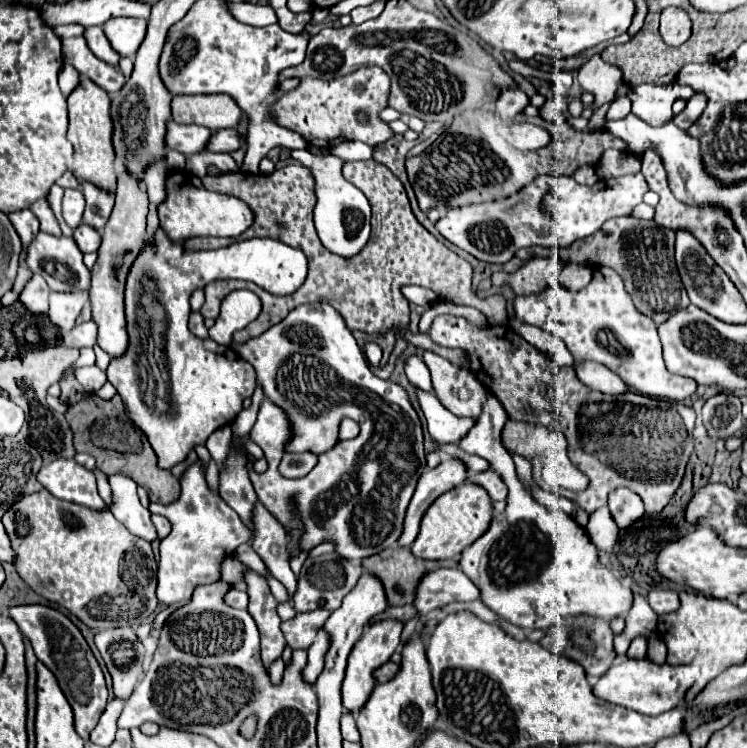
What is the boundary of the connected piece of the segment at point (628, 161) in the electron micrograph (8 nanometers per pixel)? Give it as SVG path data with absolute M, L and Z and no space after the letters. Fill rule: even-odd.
M608 149L603 154L597 176L599 178L615 178L629 172L640 172L641 158L633 152L621 152L621 150Z

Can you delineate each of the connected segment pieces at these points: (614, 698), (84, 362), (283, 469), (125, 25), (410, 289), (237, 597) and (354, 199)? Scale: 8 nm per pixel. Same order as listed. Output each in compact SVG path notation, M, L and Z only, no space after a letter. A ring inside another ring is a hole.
M625 658L619 664L611 666L599 682L593 686L593 694L599 700L647 714L647 716L659 716L661 712L667 712L669 708L675 708L683 702L685 692L693 686L697 678L697 672L691 666L669 666L669 664L653 664L647 658L643 660L631 660Z
M83 348L79 360L73 364L73 370L81 368L81 366L93 366L93 364L95 364L95 352L93 352L93 348Z
M285 452L283 460L279 464L279 472L289 478L301 478L305 476L313 466L317 464L317 454L313 452Z
M109 18L103 24L105 36L121 56L135 56L145 38L147 22L143 18Z
M403 286L401 292L411 304L419 304L419 306L431 306L437 300L437 294L433 290L421 286Z
M231 588L231 590L225 594L225 602L227 602L229 606L233 606L233 608L247 608L247 600L249 600L247 592L241 592L241 590L235 590L235 588Z
M293 150L291 156L313 172L315 194L317 194L317 206L313 212L313 220L315 220L315 230L319 234L321 244L337 256L345 256L345 258L357 256L369 242L371 206L369 206L369 200L365 198L365 194L359 188L353 188L353 184L349 184L341 176L343 160L339 160L331 154L327 154L327 156L313 154L309 150Z

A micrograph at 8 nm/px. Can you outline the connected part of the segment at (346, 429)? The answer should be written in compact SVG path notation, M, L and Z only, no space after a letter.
M343 418L339 424L339 440L349 440L351 436L357 436L359 424L351 418Z

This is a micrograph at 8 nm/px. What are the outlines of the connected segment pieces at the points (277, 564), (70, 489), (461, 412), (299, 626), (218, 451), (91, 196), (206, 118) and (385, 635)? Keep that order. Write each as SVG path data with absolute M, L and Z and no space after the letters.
M261 502L255 504L251 522L253 522L253 528L255 528L251 546L261 556L261 560L267 564L271 574L287 588L287 594L291 598L293 592L295 592L297 578L295 578L295 574L293 574L293 570L289 568L289 562L287 562L285 530L283 530L281 522Z
M57 458L37 472L37 480L57 498L77 502L81 506L103 510L105 502L97 494L95 474L79 466L75 460Z
M425 350L423 360L431 372L433 394L455 416L477 418L485 400L483 384L465 368L459 368L445 358Z
M311 610L311 612L297 612L295 618L281 622L281 630L285 634L287 644L297 650L297 648L309 648L309 644L313 644L317 628L321 628L325 624L325 620L329 618L329 612L321 610Z
M229 425L219 428L208 438L206 448L217 464L222 464L227 459L230 452L229 444L231 439L232 430Z
M83 182L83 194L85 194L85 200L87 200L83 222L101 232L105 222L109 220L111 210L113 210L115 194L107 192L107 190L91 184L91 182Z
M227 94L175 96L173 120L179 124L201 124L207 128L235 128L243 116L237 102Z
M383 620L381 624L373 624L373 628L367 628L363 632L363 636L359 638L359 642L353 646L349 660L347 660L347 670L345 670L345 680L341 686L341 696L343 696L343 706L347 712L357 714L365 702L369 700L373 688L377 686L377 680L373 676L373 672L383 666L385 662L389 662L391 654L395 652L395 648L399 646L399 636L401 636L401 628L403 624L397 624L395 620Z

